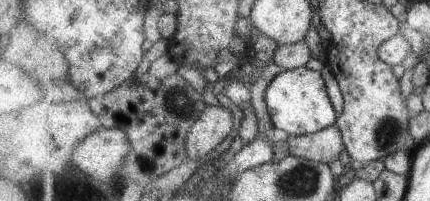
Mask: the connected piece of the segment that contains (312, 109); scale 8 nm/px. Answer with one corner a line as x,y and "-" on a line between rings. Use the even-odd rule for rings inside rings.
306,67
283,70
268,86
265,99
273,125
288,135
309,135
332,126
338,120
320,71

